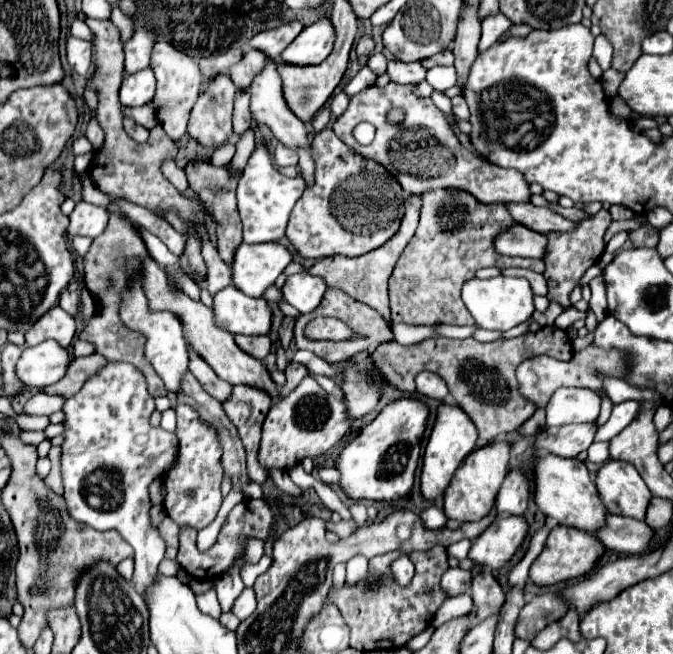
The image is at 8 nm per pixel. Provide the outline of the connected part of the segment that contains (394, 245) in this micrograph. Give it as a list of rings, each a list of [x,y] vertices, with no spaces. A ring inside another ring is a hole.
[[[410,195],[408,197],[408,207],[406,207],[406,215],[402,219],[400,231],[388,241],[384,243],[380,249],[370,251],[366,255],[360,257],[344,257],[344,255],[334,255],[334,257],[326,257],[316,261],[308,271],[312,275],[322,275],[326,279],[326,283],[330,287],[338,287],[342,291],[346,291],[350,297],[354,297],[360,303],[366,303],[368,307],[372,307],[374,311],[378,311],[388,323],[390,323],[390,307],[388,307],[388,279],[392,275],[392,269],[398,261],[398,257],[402,255],[404,247],[408,245],[408,241],[412,239],[416,225],[418,225],[418,213],[420,213],[420,195]]]

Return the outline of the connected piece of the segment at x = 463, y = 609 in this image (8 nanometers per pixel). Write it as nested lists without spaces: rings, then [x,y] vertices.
[[[468,593],[464,595],[458,595],[458,597],[450,597],[442,603],[442,607],[438,609],[432,625],[434,627],[440,627],[442,623],[450,621],[450,619],[456,619],[456,617],[464,617],[464,615],[470,615],[472,611],[472,597]]]

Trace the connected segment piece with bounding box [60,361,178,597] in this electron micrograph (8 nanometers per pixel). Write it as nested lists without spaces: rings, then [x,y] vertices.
[[[106,363],[106,367],[102,367],[102,371],[96,371],[86,383],[84,387],[72,395],[70,399],[64,401],[64,443],[62,443],[62,457],[60,457],[60,467],[62,467],[62,481],[64,481],[64,499],[66,499],[66,509],[68,509],[68,515],[76,521],[82,521],[90,527],[94,527],[96,531],[106,531],[106,529],[116,529],[132,547],[134,547],[134,561],[136,561],[136,567],[134,567],[134,575],[132,575],[132,585],[134,589],[144,597],[146,591],[156,583],[156,575],[158,575],[158,563],[164,559],[164,541],[160,537],[160,533],[150,527],[150,499],[148,499],[148,485],[156,479],[156,477],[162,477],[170,467],[174,467],[174,461],[178,461],[178,437],[174,433],[168,433],[164,431],[162,427],[152,427],[150,425],[150,415],[154,413],[156,405],[154,405],[154,397],[148,393],[148,387],[146,387],[146,379],[144,375],[130,363]]]

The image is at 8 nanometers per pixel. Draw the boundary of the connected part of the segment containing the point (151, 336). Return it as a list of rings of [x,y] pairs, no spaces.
[[[130,271],[128,279],[130,279],[130,289],[124,293],[124,301],[122,301],[122,307],[120,307],[120,317],[130,329],[140,331],[140,333],[146,335],[146,339],[148,339],[146,341],[148,361],[154,365],[156,373],[162,377],[166,389],[172,391],[172,393],[178,393],[180,385],[182,385],[182,377],[188,371],[188,349],[186,349],[186,343],[184,343],[184,337],[182,337],[182,327],[178,323],[178,319],[168,311],[160,311],[160,313],[150,313],[148,311],[148,301],[146,301],[146,295],[142,291],[138,271]]]

